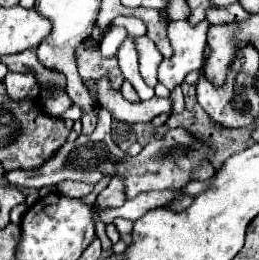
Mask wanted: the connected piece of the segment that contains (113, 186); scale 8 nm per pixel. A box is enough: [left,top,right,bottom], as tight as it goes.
[96,177,124,209]

